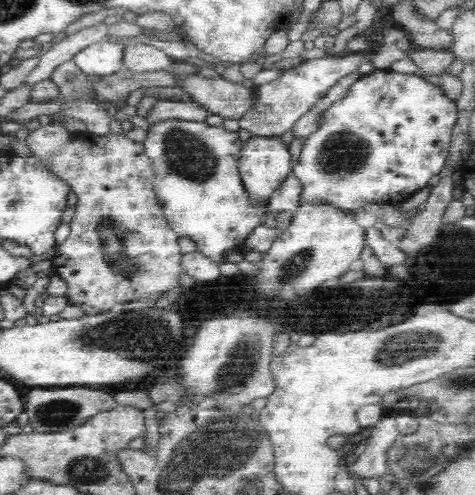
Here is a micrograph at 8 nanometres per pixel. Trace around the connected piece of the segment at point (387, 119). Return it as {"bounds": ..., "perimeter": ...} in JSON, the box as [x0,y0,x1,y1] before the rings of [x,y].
{"bounds":[292,69,457,216],"perimeter":[[[382,69],[363,75],[354,85],[348,90],[344,98],[334,102],[324,112],[322,112],[324,122],[319,123],[318,128],[304,142],[301,148],[301,153],[297,162],[292,167],[292,172],[296,175],[301,191],[299,194],[299,206],[331,206],[336,210],[341,210],[349,216],[356,216],[358,212],[362,212],[364,208],[372,206],[372,204],[380,205],[402,205],[408,198],[414,196],[414,192],[428,187],[428,182],[432,176],[440,174],[442,167],[446,164],[446,156],[448,156],[448,148],[451,141],[451,134],[457,119],[456,104],[449,99],[446,99],[444,92],[428,82],[423,77],[414,74],[405,74],[392,71],[390,69]]]}

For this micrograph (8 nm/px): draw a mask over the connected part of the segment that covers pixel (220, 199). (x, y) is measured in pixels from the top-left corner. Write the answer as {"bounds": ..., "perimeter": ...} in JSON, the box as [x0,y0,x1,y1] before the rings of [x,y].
{"bounds":[143,118,266,261],"perimeter":[[[177,118],[160,119],[150,123],[143,147],[154,171],[154,190],[164,203],[166,219],[172,223],[179,236],[196,242],[196,248],[213,261],[222,261],[222,254],[239,249],[244,238],[257,224],[263,222],[266,208],[251,208],[243,194],[242,179],[239,175],[238,160],[243,143],[238,133],[226,130],[224,126],[213,127],[206,122],[190,122]]]}

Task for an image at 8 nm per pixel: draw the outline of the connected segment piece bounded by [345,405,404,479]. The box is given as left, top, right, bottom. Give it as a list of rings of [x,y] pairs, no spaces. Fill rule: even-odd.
[[[403,405],[394,409],[394,414],[386,415],[378,421],[374,428],[371,428],[370,437],[366,440],[367,448],[358,456],[354,464],[346,466],[347,472],[356,478],[382,478],[388,472],[388,454],[389,449],[394,445],[396,438],[401,435],[398,429],[396,418],[403,413]]]

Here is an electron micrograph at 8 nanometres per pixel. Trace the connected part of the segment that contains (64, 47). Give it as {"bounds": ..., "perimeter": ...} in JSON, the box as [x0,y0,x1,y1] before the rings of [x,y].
{"bounds":[20,22,108,91],"perimeter":[[[100,22],[95,26],[65,37],[60,42],[52,45],[47,52],[39,56],[40,61],[37,66],[24,76],[20,86],[32,91],[40,82],[49,80],[52,72],[58,66],[72,60],[74,55],[78,54],[78,51],[91,44],[106,40],[106,32],[108,32],[108,26]]]}

